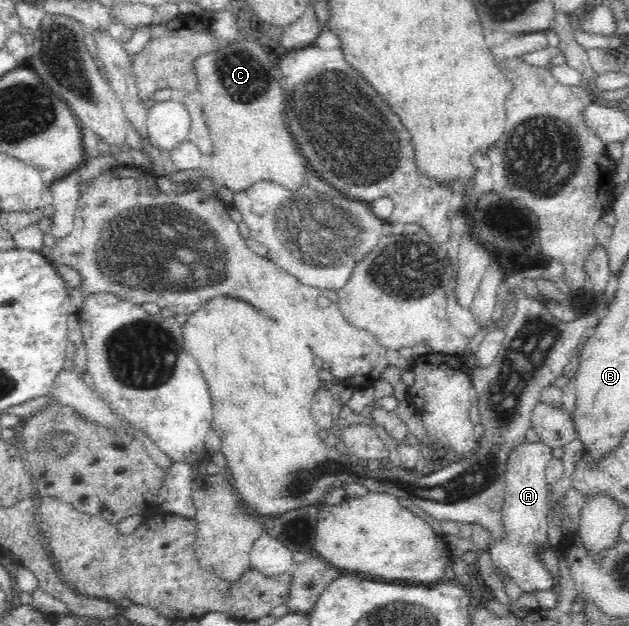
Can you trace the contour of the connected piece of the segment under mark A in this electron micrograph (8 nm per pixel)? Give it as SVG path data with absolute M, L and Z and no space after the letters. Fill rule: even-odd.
M528 442L515 445L509 453L505 469L505 501L502 505L504 537L490 548L491 560L496 568L518 584L523 592L552 590L553 575L539 561L539 551L547 544L549 529L549 484L545 478L548 461L553 458L549 445Z

